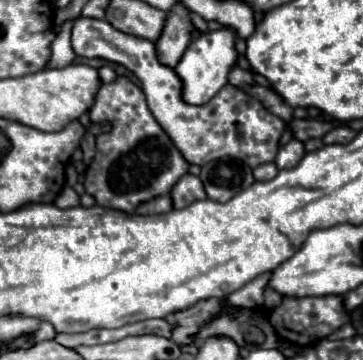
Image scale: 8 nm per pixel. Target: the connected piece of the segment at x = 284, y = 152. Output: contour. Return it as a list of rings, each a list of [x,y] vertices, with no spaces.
[[[292,138],[288,144],[284,144],[284,146],[280,148],[280,152],[278,152],[278,156],[276,156],[276,166],[278,166],[280,170],[282,170],[282,168],[292,168],[292,166],[296,166],[296,164],[302,160],[304,154],[306,154],[304,144],[302,144],[300,140]]]

